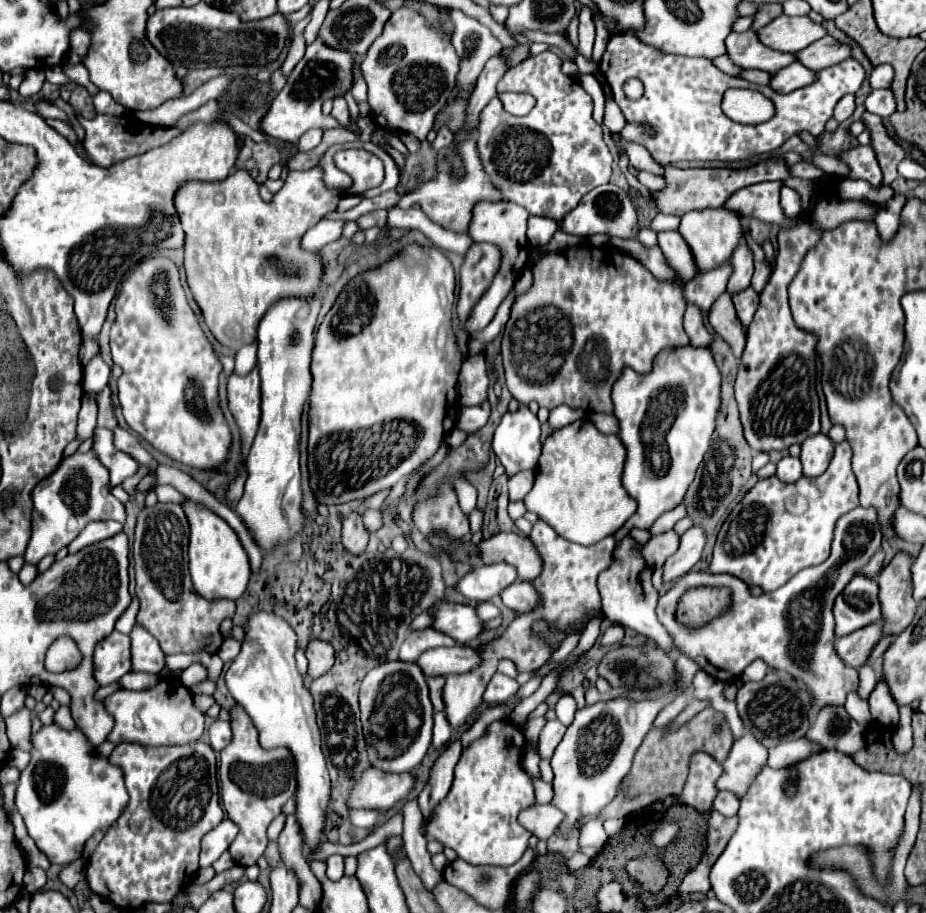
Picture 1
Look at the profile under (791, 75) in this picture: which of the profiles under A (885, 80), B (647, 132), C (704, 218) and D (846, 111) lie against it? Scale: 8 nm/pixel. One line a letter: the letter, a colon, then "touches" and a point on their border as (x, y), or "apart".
A: apart
B: touches (796, 89)
C: apart
D: apart

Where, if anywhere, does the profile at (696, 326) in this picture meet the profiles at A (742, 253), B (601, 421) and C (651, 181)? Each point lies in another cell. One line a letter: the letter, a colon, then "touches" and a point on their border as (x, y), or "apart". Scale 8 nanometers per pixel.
A: apart
B: apart
C: apart

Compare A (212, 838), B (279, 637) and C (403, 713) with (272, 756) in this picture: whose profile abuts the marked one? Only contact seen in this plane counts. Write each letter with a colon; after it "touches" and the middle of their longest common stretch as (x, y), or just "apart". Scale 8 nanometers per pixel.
A: touches (237, 832)
B: touches (271, 748)
C: apart

